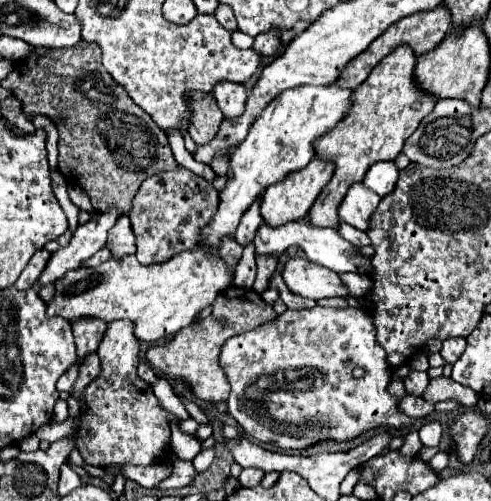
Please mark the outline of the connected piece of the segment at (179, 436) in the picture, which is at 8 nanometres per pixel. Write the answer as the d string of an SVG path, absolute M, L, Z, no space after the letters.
M174 423L171 424L170 446L179 459L188 461L192 461L201 451L201 443L194 436L182 433Z

